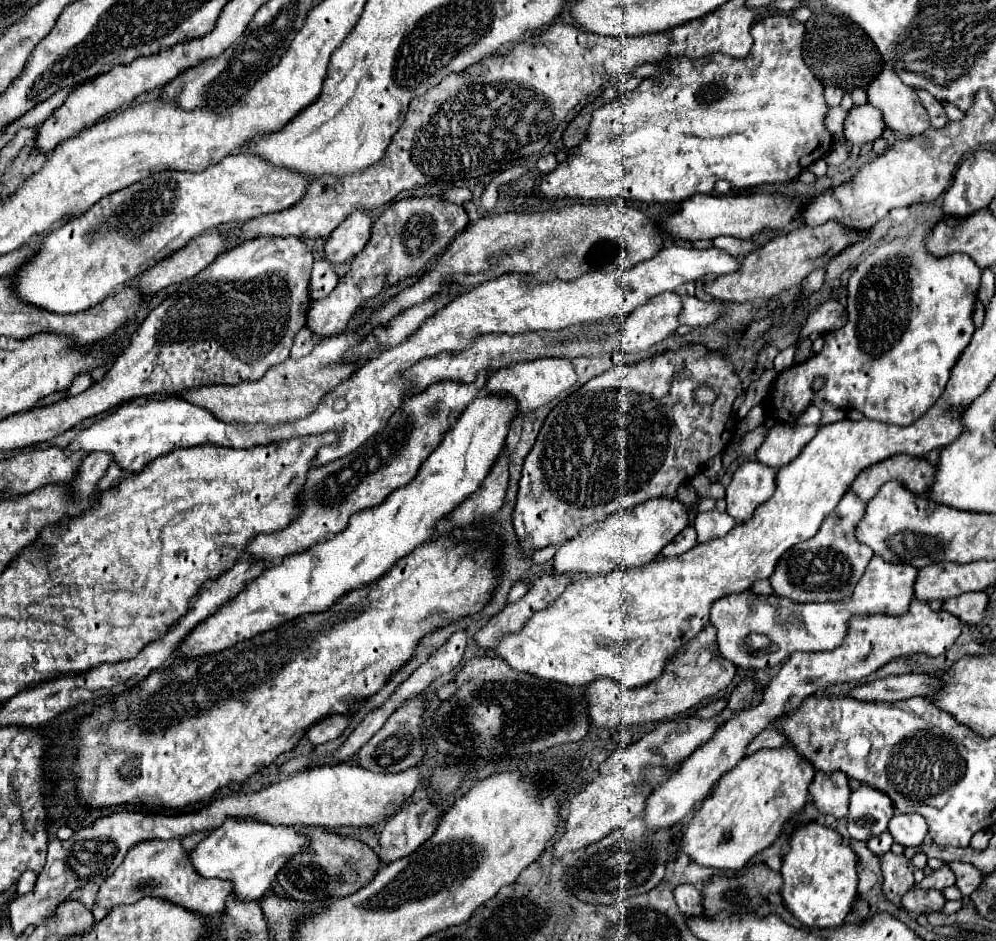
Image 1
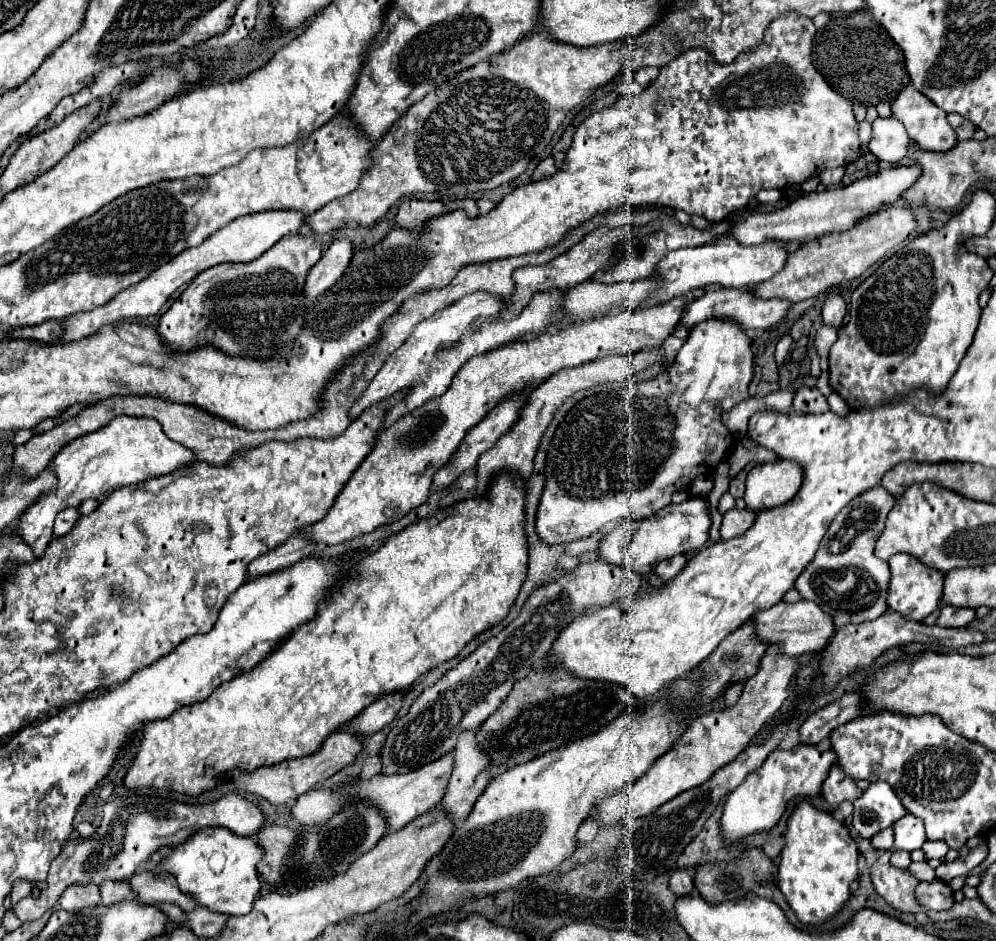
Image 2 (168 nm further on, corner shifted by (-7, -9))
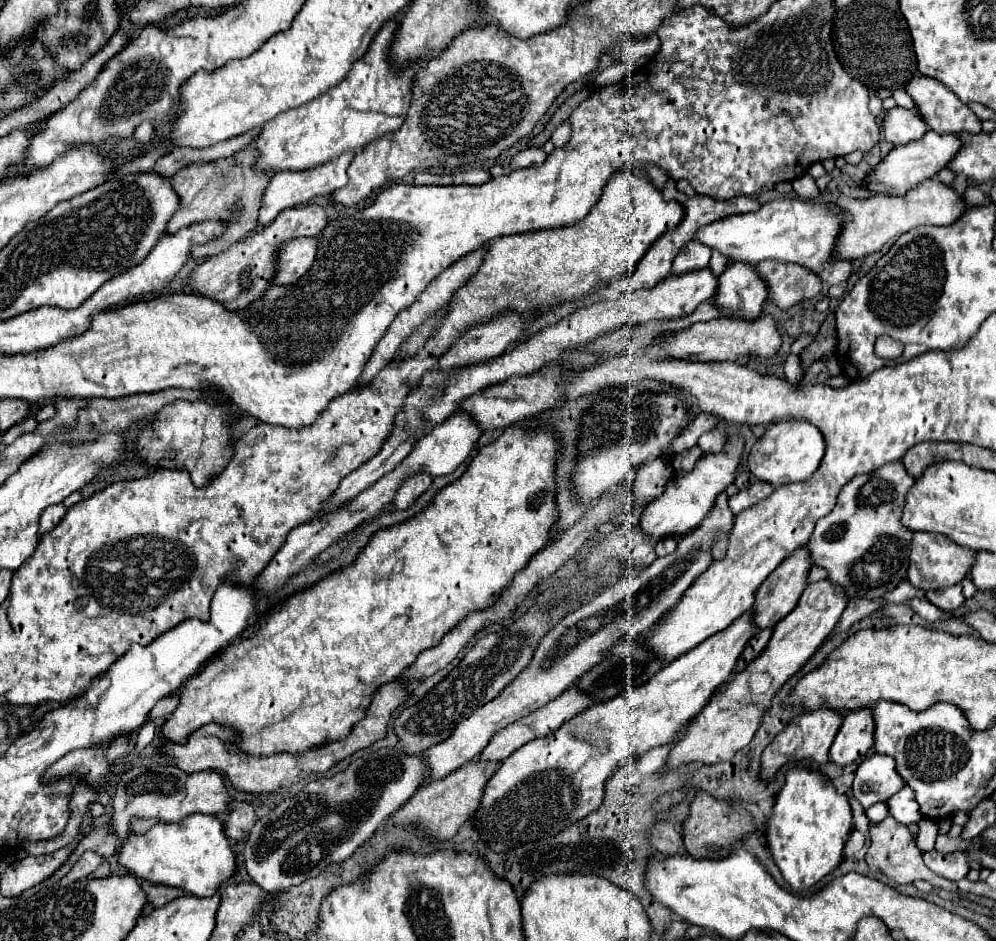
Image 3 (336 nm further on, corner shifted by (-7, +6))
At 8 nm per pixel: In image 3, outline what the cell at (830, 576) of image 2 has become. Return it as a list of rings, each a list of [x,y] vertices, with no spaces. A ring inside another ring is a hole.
[[[900,461],[886,463],[872,473],[848,481],[832,513],[816,523],[808,543],[810,559],[816,567],[828,571],[826,579],[832,585],[846,589],[848,601],[880,599],[906,577],[912,531],[900,525],[900,515],[904,497],[912,485],[914,477],[906,473]]]

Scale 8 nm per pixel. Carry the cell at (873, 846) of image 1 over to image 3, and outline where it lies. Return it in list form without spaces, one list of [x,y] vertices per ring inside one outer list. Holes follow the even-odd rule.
[[[876,803],[876,805],[872,805],[872,807],[866,811],[866,815],[868,815],[868,819],[870,819],[872,823],[884,821],[884,819],[888,817],[888,805],[886,805],[886,803]]]

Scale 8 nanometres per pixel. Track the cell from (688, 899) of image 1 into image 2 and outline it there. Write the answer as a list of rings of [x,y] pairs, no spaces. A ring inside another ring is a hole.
[[[678,868],[672,870],[670,874],[670,882],[668,888],[676,894],[676,896],[684,896],[684,894],[692,894],[694,892],[694,880],[692,880],[692,872]]]

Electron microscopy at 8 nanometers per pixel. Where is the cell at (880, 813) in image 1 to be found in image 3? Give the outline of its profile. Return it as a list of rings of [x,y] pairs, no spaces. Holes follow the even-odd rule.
[[[872,755],[856,769],[852,795],[868,809],[874,803],[886,803],[898,789],[904,787],[902,777],[896,773],[896,761],[888,755]]]

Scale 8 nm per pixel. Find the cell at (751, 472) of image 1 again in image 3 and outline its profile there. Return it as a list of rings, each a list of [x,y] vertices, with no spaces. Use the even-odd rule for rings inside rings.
[[[786,421],[770,425],[768,431],[754,443],[748,453],[748,469],[750,473],[774,487],[800,483],[812,477],[824,457],[824,437],[822,433],[806,423],[806,421]]]

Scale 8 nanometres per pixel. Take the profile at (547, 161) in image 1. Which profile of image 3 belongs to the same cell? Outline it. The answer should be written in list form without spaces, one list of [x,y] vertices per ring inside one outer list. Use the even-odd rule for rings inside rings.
[[[528,147],[522,149],[510,163],[512,169],[526,169],[526,167],[534,167],[534,165],[542,165],[546,161],[546,153],[542,147]]]

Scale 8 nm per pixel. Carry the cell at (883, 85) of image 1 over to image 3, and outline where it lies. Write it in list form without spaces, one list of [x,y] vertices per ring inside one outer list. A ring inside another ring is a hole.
[[[918,75],[908,83],[906,93],[912,97],[928,129],[936,133],[980,131],[980,121],[974,117],[974,113],[942,83],[926,75]]]

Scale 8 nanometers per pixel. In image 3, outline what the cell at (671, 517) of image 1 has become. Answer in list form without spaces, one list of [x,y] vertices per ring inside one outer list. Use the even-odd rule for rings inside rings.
[[[732,437],[728,439],[722,453],[716,453],[716,455],[704,453],[690,473],[676,475],[666,485],[664,493],[644,509],[640,519],[642,533],[646,533],[646,537],[664,539],[664,537],[676,537],[676,535],[686,535],[688,531],[694,531],[712,513],[716,495],[722,493],[730,483],[734,483],[734,471],[738,467],[742,447],[744,447],[742,437]]]

